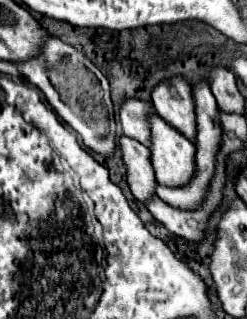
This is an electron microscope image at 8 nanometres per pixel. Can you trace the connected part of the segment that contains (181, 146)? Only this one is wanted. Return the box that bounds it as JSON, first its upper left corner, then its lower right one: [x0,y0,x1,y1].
[150,112,192,186]

